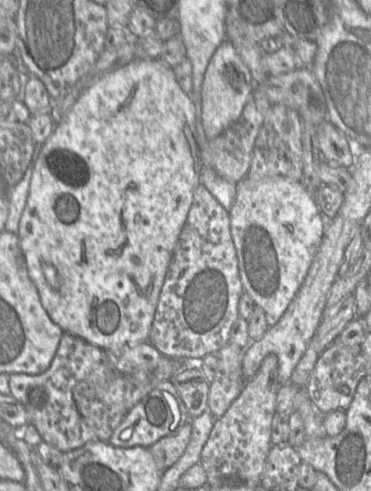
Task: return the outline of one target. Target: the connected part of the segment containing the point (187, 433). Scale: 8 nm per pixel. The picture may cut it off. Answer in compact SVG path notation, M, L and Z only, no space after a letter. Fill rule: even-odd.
M191 419L173 435L162 437L149 447L157 467L164 472L172 466L186 450L191 436Z

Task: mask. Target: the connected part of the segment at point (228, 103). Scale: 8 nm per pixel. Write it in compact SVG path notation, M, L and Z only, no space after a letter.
M224 40L207 66L201 87L202 125L208 140L222 134L239 119L254 88L250 70L232 43Z

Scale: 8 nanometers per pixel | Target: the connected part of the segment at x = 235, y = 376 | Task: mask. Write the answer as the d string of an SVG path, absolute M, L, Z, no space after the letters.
M229 342L217 353L218 366L208 396L208 408L214 418L221 417L227 411L245 385L243 353L243 349Z

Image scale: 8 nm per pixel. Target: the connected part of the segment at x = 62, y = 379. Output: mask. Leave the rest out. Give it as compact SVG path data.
M64 332L51 365L45 372L36 375L9 375L10 395L24 406L29 423L37 429L42 440L64 453L97 439L77 409L73 387L80 381L108 383L117 375L120 373L109 363L104 349Z

